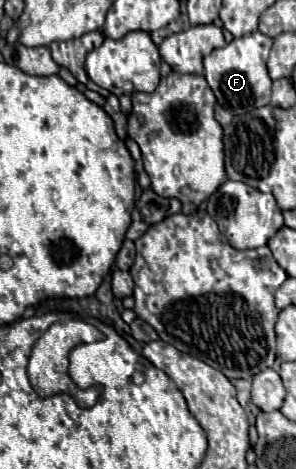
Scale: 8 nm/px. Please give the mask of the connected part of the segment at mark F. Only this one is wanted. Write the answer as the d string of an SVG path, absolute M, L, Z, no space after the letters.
M253 32L243 38L235 38L225 48L213 50L205 58L205 72L211 90L217 96L217 102L231 114L245 114L255 108L267 106L271 98L271 78L267 74L267 56L273 46L273 40L261 32Z

